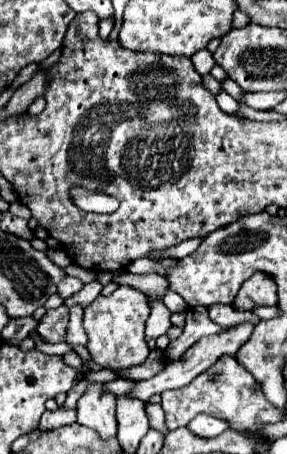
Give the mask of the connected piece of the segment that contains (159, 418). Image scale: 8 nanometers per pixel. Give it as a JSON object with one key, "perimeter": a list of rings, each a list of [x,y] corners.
{"perimeter":[[[147,403],[147,405],[145,405],[145,411],[147,411],[147,417],[149,417],[149,425],[151,425],[153,429],[161,431],[163,435],[167,435],[169,429],[167,429],[165,423],[163,423],[163,409],[161,409],[161,405]]]}

